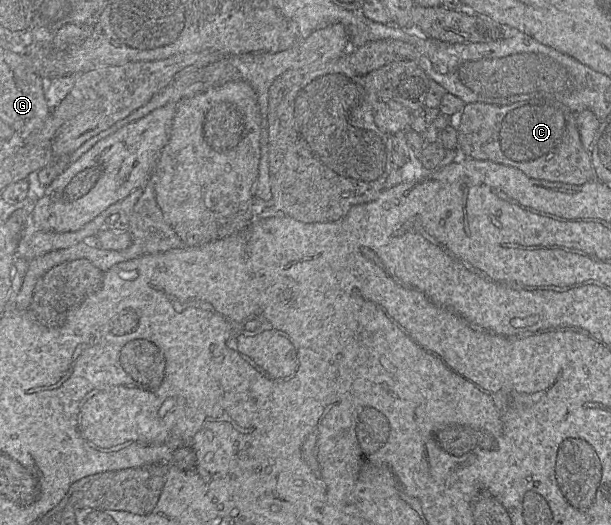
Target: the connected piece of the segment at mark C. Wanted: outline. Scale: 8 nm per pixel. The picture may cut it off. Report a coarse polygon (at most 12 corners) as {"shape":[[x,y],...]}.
{"shape":[[546,98],[469,103],[458,151],[529,178],[594,179],[575,116]]}

